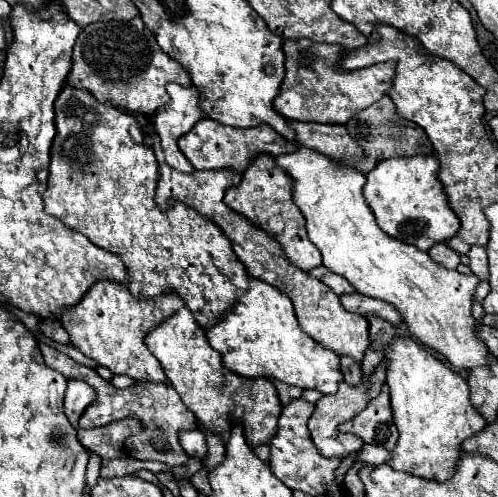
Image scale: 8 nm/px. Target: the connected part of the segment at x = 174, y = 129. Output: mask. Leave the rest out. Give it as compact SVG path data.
M169 84L167 92L171 100L155 114L155 132L161 140L165 162L177 172L193 174L195 168L177 148L177 138L201 120L203 112L199 108L199 94L195 86L183 88L179 84Z

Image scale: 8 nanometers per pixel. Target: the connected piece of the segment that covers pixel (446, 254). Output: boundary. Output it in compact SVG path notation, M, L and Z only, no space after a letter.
M447 244L431 246L429 256L433 256L433 260L437 260L445 268L457 268L457 264L459 264L459 254L455 250L451 250Z

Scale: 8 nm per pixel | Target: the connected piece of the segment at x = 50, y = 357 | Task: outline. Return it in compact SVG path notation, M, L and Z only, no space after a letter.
M39 344L39 350L45 358L45 364L57 372L61 372L65 378L77 378L77 380L85 380L89 382L95 390L97 390L97 402L93 402L81 416L79 426L81 428L97 428L97 426L107 426L111 422L119 422L125 418L135 418L143 424L143 430L135 436L127 438L125 444L125 454L137 460L157 460L157 462L165 462L169 466L179 466L185 464L189 460L189 456L185 454L185 450L179 444L179 430L191 430L197 428L195 424L195 414L191 410L187 410L187 406L183 404L181 396L177 394L177 390L163 382L139 382L133 384L131 388L119 390L115 388L111 382L103 380L93 368L85 368L81 364L77 364L73 358L69 358L67 354L59 352L57 348L49 346L49 344Z

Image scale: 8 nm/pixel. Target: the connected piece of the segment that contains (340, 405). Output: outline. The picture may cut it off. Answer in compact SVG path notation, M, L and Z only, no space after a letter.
M377 376L371 378L371 384L367 384L367 386L365 384L349 386L349 384L342 381L339 383L339 390L333 396L323 396L317 402L317 408L315 408L315 412L313 412L311 420L309 420L309 430L311 430L311 438L313 438L315 446L317 446L317 450L325 458L345 458L359 451L364 445L364 442L359 437L349 433L341 433L337 430L337 426L347 422L349 418L353 418L357 412L361 412L369 404L369 400L373 400L381 392L383 384L379 384L379 382L373 384L373 380L377 380Z

